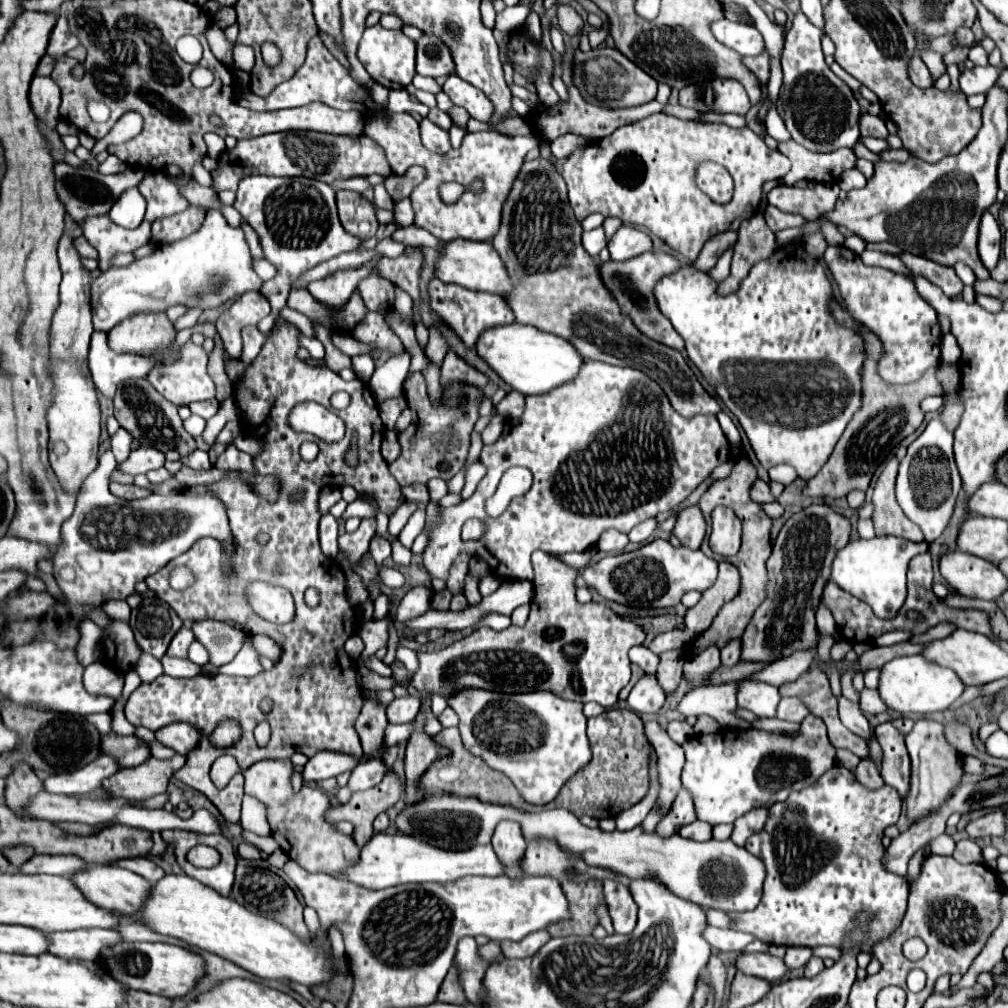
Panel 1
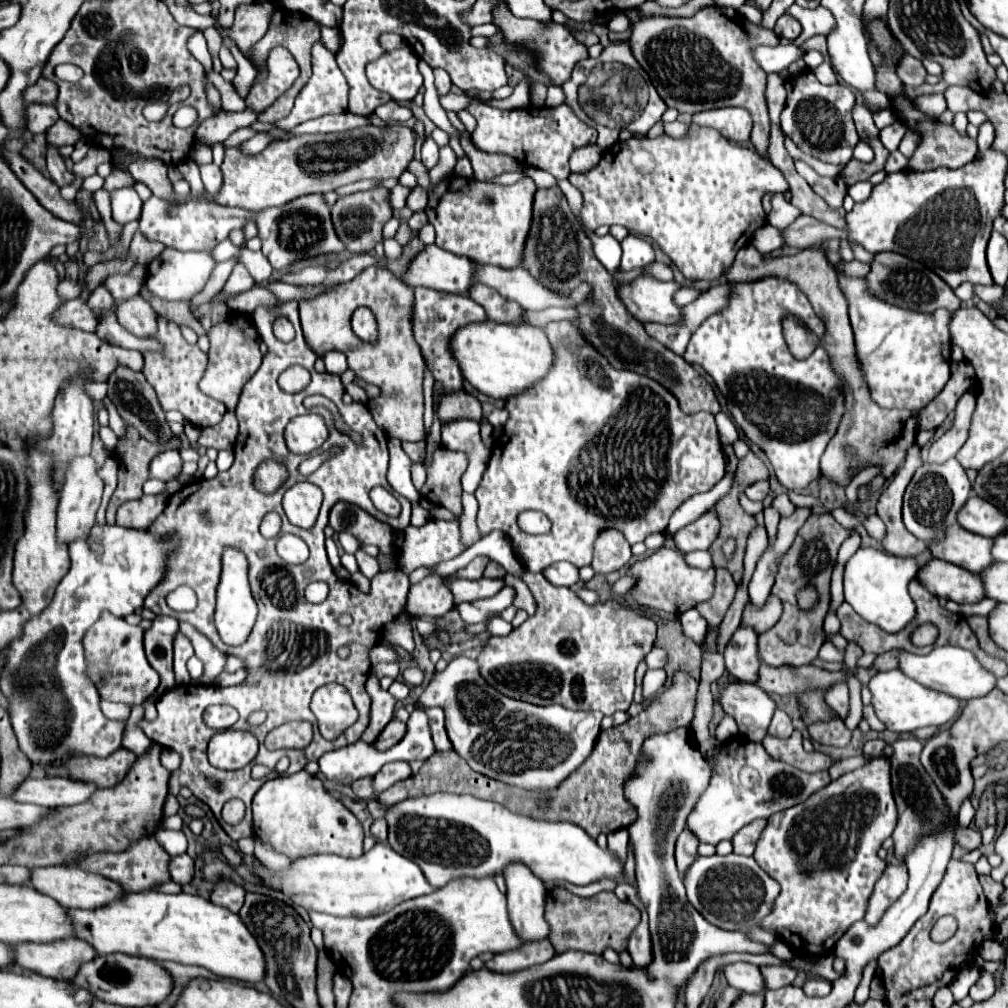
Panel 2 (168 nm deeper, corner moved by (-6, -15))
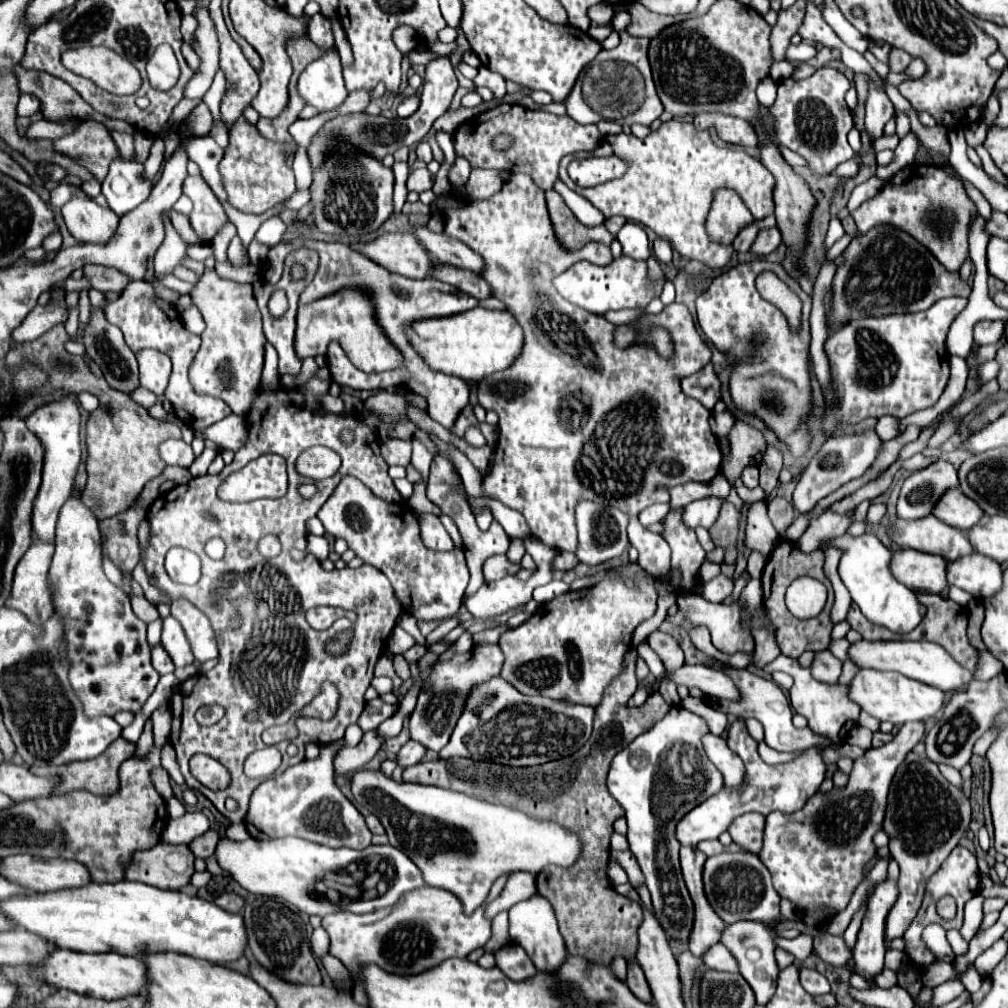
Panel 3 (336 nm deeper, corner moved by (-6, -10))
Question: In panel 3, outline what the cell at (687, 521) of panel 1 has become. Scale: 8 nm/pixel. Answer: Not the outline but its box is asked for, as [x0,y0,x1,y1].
[684,497,724,529]

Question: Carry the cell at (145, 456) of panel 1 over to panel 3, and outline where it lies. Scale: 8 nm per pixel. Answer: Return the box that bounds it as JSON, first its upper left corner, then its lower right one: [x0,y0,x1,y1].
[160,439,194,467]

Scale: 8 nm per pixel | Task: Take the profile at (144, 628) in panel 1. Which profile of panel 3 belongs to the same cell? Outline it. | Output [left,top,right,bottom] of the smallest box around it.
[152,645,174,675]

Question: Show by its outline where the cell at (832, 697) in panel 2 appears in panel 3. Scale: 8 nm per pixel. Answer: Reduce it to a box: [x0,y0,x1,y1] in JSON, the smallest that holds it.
[810,649,842,685]

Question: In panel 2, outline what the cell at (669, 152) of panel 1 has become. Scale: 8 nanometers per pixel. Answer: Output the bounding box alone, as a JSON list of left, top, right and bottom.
[568,124,788,280]

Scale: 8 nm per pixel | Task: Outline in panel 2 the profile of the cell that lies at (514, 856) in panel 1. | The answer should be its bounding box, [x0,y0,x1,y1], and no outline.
[502,862,548,942]

